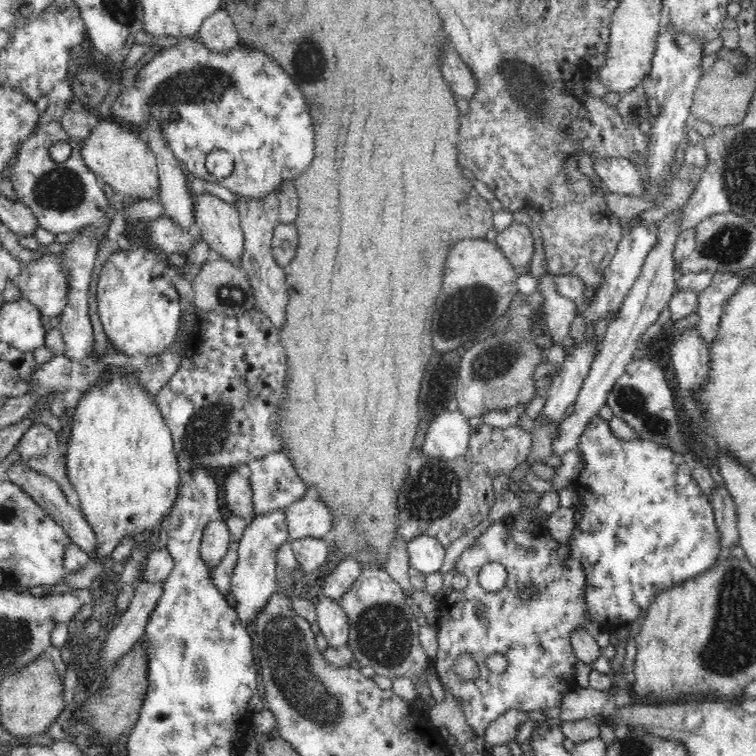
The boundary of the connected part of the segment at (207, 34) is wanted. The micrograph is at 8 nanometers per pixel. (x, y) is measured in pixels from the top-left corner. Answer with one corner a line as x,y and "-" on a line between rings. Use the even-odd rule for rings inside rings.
218,9
206,18
198,36
206,48
214,53
230,52
240,42
236,26
226,9

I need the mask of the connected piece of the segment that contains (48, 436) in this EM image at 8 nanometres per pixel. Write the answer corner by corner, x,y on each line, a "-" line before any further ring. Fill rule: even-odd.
46,424
33,425
19,441
18,453
21,460
36,472
48,475
58,484
68,482
67,459
61,452
56,431

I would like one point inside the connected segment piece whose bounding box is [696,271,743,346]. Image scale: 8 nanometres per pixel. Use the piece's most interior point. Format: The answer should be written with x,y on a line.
711,301

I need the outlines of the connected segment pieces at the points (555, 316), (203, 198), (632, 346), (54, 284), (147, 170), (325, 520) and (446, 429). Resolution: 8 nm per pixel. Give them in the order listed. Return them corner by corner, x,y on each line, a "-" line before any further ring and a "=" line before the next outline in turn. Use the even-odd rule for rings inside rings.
550,272
539,279
537,290
544,295
540,312
547,332
547,341
562,344
567,355
575,343
568,332
572,320
577,316
576,302
556,290
555,275
=
214,194
194,195
195,230
222,259
241,258
245,236
238,209
=
682,208
672,211
660,224
658,228
658,238
652,250
648,253
643,264
640,276
635,280
630,292
626,295
615,319
608,324
602,346
594,358
587,380
582,386
580,395
576,403
572,406
568,416
559,424
558,432
552,446
555,456
561,458
566,452
577,448
583,430
590,424
590,420
599,414
599,411
607,406
607,399
611,389
624,371
626,366
634,360
634,352
638,350
642,343
642,336
652,326
662,310
668,306
676,287
676,274
674,274
674,246
680,236
680,216
=
55,250
47,251
27,267
13,281
21,296
34,303
42,313
42,323
50,327
50,318
60,316
68,304
68,277
=
114,118
100,119
96,128
83,140
81,155
93,175
113,190
141,199
158,198
160,184
157,158
143,134
121,126
=
304,496
285,509
289,542
301,538
327,539
333,528
328,505
314,496
=
441,412
430,424
422,453
442,460
464,460
470,443
470,422
462,412

